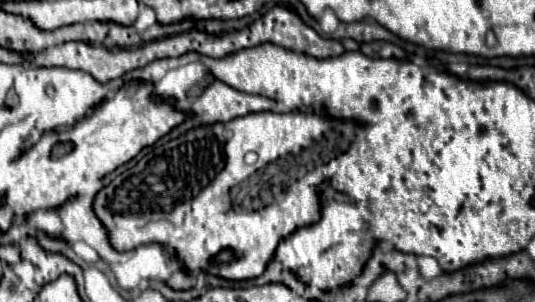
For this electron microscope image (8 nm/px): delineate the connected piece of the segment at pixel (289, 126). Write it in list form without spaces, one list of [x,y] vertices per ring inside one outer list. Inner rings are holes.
[[[258,112],[230,122],[194,128],[176,140],[154,144],[134,168],[116,176],[114,182],[98,192],[94,212],[110,232],[110,242],[116,250],[132,250],[140,244],[160,242],[172,246],[190,272],[202,270],[228,280],[258,278],[274,258],[282,238],[320,218],[320,196],[304,196],[302,214],[288,212],[280,218],[282,222],[278,222],[276,218],[260,216],[258,212],[236,212],[230,190],[266,164],[278,160],[284,152],[282,144],[288,142],[292,132],[296,136],[296,130],[308,128],[308,138],[314,138],[316,134],[324,134],[330,124],[332,120],[324,114]],[[248,152],[258,154],[258,162],[252,166],[244,162]],[[204,212],[224,214],[204,222]]]

